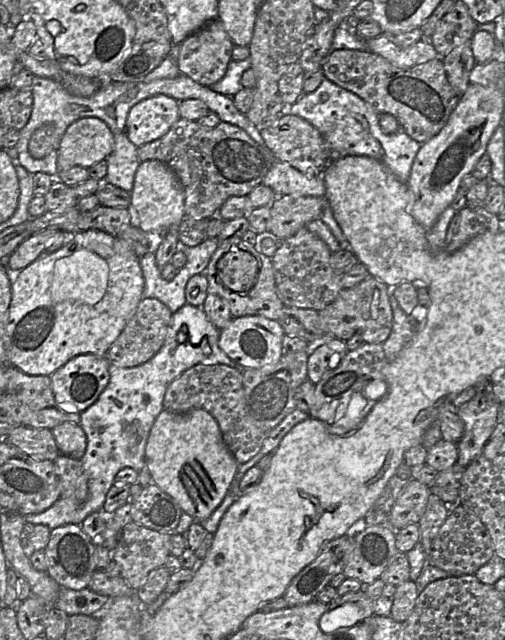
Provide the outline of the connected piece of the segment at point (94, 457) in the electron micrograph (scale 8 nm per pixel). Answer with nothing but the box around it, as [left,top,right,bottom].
[25,303,247,530]

